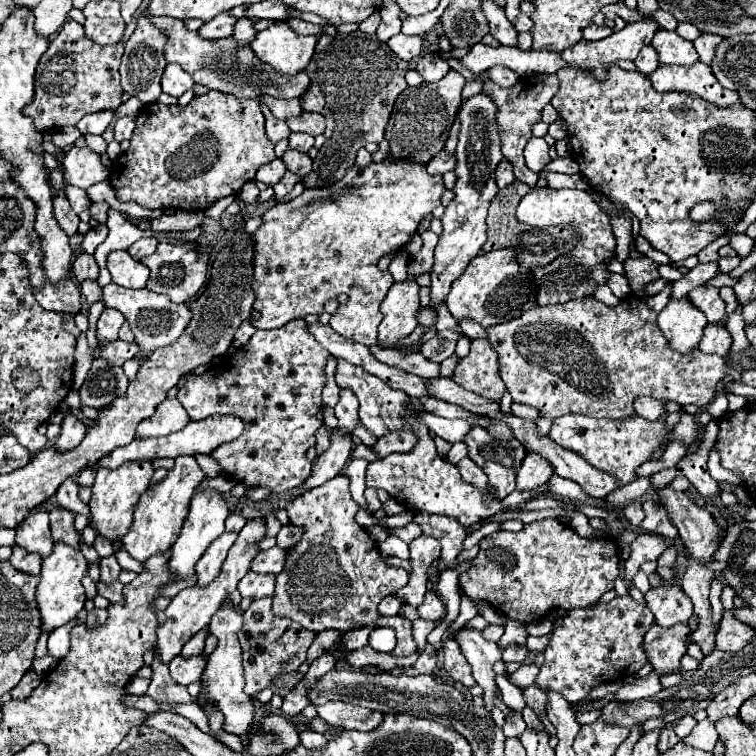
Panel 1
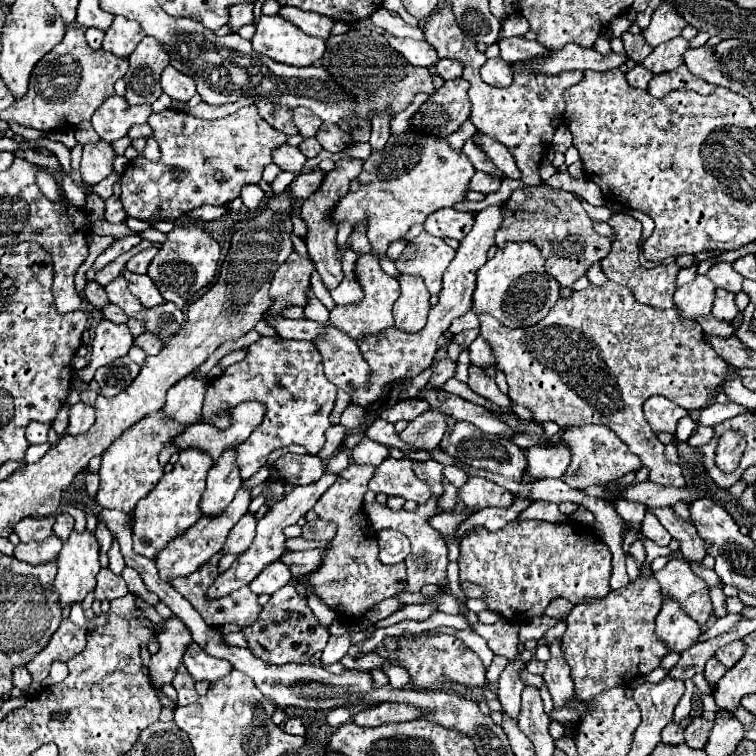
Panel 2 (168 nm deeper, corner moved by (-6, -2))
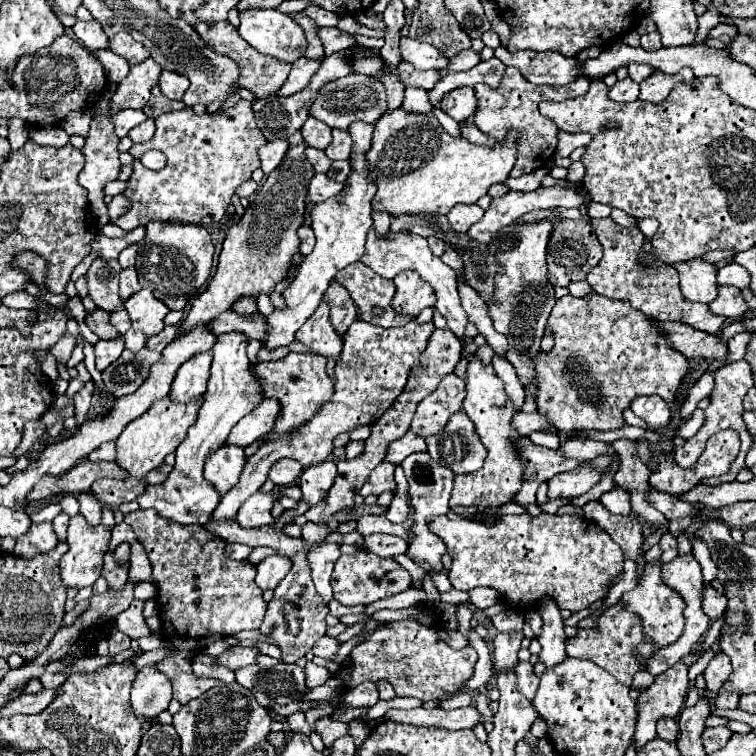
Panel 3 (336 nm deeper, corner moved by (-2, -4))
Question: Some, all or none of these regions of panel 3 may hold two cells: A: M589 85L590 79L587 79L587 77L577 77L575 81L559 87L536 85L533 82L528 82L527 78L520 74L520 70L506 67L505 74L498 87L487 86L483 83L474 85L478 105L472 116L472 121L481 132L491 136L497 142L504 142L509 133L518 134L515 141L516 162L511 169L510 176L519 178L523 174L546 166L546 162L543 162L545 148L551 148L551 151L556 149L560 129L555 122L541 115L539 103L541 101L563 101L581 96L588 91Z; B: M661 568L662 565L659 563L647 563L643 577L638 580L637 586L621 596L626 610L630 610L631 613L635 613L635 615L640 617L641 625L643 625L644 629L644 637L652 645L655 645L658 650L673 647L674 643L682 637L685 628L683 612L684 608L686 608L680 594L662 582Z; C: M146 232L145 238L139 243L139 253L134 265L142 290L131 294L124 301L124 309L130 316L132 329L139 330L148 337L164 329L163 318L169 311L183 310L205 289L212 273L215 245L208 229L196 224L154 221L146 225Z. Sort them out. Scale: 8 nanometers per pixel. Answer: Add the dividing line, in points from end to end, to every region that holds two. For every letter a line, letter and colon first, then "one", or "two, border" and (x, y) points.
A: one
B: one
C: two, border (142, 288), (148, 289), (170, 310)

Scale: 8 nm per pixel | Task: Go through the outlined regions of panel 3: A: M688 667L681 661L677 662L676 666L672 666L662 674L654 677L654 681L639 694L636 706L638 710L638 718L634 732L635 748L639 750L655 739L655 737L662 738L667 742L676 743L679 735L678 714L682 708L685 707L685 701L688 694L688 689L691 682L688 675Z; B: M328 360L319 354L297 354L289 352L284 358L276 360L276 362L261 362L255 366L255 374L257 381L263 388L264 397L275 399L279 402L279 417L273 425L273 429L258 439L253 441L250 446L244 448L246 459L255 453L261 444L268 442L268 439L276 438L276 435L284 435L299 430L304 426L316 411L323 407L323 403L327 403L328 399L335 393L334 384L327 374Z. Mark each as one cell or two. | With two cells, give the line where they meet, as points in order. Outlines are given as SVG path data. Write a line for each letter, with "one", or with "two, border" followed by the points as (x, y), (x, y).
A: two, border (676, 718), (662, 717), (655, 726), (657, 736)
B: one

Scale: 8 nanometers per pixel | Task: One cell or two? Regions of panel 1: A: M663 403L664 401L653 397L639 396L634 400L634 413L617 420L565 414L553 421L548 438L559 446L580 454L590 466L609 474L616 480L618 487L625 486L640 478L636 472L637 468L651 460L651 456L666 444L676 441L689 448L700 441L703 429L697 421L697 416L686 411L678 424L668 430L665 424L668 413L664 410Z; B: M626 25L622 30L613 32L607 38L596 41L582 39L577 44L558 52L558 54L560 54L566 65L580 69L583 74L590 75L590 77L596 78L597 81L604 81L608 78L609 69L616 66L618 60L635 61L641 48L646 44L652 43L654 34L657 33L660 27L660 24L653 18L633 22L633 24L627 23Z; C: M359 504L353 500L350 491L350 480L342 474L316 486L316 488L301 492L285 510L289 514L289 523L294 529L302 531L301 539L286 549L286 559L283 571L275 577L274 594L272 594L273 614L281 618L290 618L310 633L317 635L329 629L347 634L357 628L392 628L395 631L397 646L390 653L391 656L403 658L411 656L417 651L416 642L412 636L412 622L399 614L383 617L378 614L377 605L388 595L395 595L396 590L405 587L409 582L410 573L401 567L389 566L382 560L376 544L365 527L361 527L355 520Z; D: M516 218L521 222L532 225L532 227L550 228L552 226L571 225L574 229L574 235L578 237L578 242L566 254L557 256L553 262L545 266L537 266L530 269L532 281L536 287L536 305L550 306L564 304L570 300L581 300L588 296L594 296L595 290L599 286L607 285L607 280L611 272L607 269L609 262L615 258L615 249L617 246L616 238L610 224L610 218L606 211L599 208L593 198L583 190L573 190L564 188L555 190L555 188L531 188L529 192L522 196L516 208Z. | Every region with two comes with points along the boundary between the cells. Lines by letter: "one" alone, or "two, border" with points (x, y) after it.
A: two, border (665, 410), (653, 420), (634, 413)
B: one
C: one
D: one

